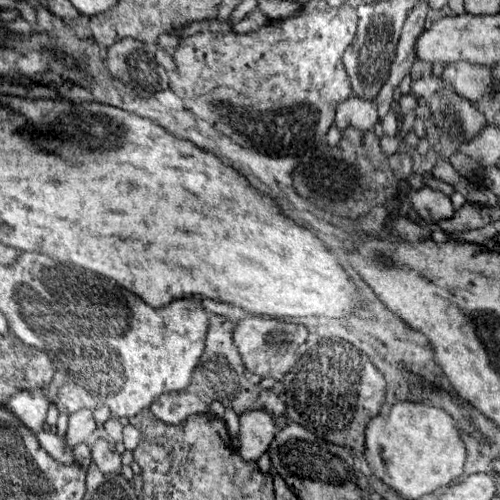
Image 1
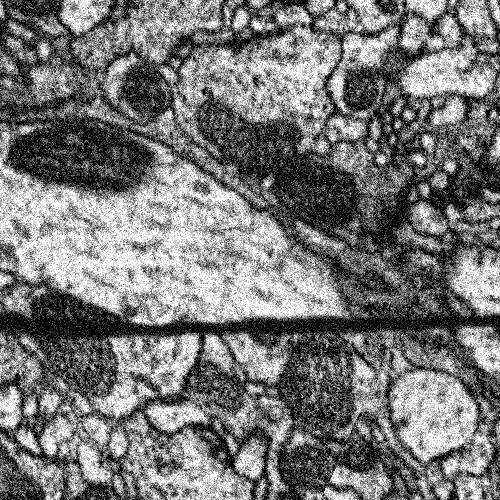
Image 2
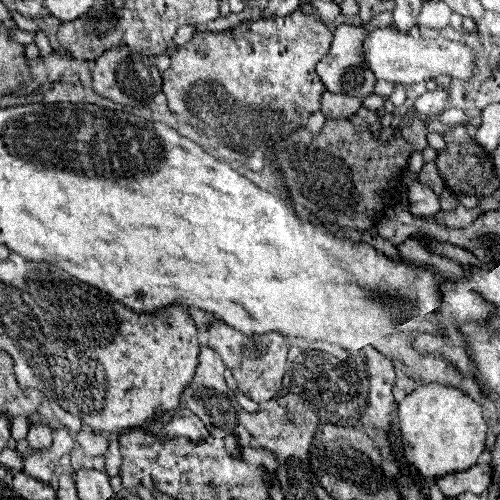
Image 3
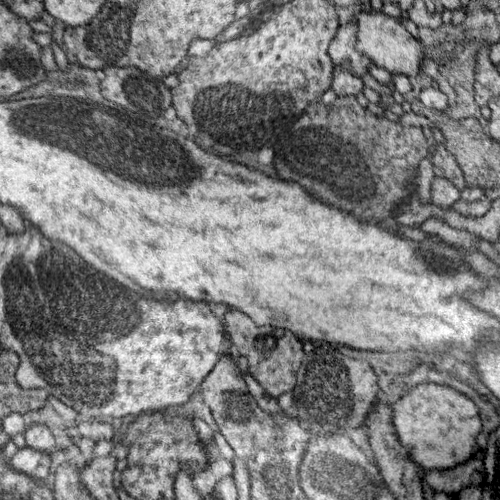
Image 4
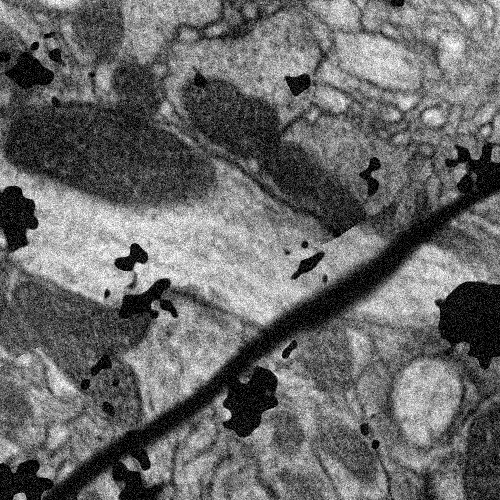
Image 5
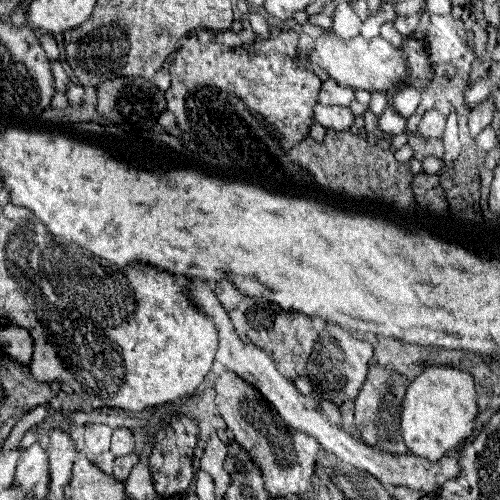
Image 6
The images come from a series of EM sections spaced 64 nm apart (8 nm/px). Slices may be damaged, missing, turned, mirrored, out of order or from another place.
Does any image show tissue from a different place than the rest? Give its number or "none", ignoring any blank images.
none

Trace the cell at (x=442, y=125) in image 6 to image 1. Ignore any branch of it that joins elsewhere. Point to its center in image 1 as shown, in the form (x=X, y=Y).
(x=476, y=81)

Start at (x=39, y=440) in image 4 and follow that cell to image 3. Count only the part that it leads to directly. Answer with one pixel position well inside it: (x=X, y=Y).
(x=40, y=437)

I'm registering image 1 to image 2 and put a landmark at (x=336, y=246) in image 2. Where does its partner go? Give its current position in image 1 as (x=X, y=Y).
(x=346, y=233)

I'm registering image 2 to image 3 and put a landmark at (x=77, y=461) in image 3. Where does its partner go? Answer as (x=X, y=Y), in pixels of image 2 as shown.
(x=83, y=446)

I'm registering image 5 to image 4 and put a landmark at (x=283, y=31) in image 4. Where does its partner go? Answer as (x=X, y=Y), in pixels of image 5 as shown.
(x=267, y=42)

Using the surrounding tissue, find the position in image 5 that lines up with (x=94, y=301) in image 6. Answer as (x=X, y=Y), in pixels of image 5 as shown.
(x=101, y=325)

